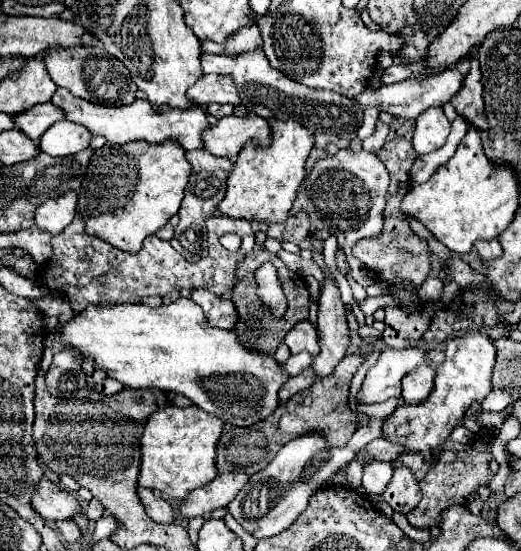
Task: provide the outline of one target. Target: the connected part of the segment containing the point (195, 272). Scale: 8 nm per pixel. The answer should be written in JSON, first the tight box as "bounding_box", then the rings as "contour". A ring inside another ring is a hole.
{"bounding_box":[39,215,255,313],"contour":[[[75,215],[71,225],[65,227],[63,233],[53,237],[51,241],[53,257],[39,271],[39,279],[47,285],[49,291],[67,295],[75,313],[85,311],[89,303],[93,305],[139,303],[143,297],[149,297],[149,295],[165,297],[167,293],[175,289],[199,289],[201,287],[221,297],[233,289],[235,267],[245,257],[245,253],[253,251],[255,233],[251,229],[251,223],[245,219],[215,215],[207,221],[207,241],[209,241],[207,255],[195,263],[181,257],[171,247],[169,241],[161,241],[155,235],[143,241],[143,249],[139,253],[129,255],[129,253],[121,253],[119,249],[113,249],[113,245],[97,237],[89,237],[85,233],[85,223],[81,221],[81,215]],[[223,233],[237,233],[243,239],[241,249],[235,253],[227,251],[219,243],[219,237]]]}

